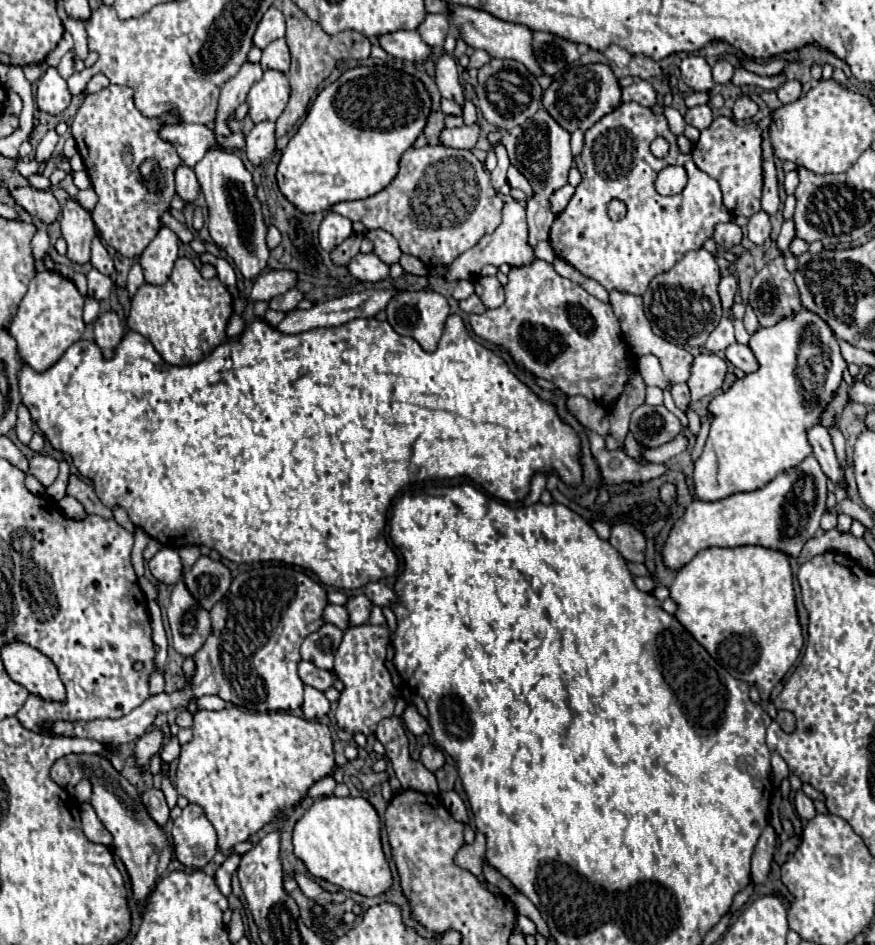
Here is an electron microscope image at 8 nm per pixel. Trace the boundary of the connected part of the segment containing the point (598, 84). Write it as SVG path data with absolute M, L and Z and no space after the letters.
M594 63L594 65L578 65L570 67L564 77L554 79L552 85L542 95L544 109L556 119L560 127L566 131L576 129L590 129L598 119L602 119L606 113L614 111L620 105L620 85L608 65Z

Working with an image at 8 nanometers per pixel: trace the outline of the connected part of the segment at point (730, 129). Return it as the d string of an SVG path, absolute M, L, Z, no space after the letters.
M718 117L708 129L700 133L694 145L694 163L720 183L724 205L730 213L752 217L760 211L760 193L764 185L764 157L762 157L762 127L754 121L748 125L734 123L728 117Z

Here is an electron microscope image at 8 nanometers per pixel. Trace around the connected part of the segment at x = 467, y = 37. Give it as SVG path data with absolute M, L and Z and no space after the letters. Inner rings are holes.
M460 5L454 7L454 11L450 13L448 19L456 27L460 37L468 45L472 45L474 49L484 49L484 51L488 51L496 59L520 61L520 63L526 65L526 69L532 75L536 75L536 77L542 75L542 69L540 69L540 65L538 65L538 61L534 57L534 51L532 51L532 31L526 25L508 23L508 21L496 19L494 15L490 15L486 11L478 11L478 9L472 9L472 7L460 7Z

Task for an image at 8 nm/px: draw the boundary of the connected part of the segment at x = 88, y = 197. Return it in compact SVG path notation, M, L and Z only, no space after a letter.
M88 187L88 189L80 189L78 195L76 195L76 199L78 199L78 203L80 203L82 207L86 207L88 211L92 211L94 205L96 205L96 199L98 199L98 197L96 197L94 189Z

